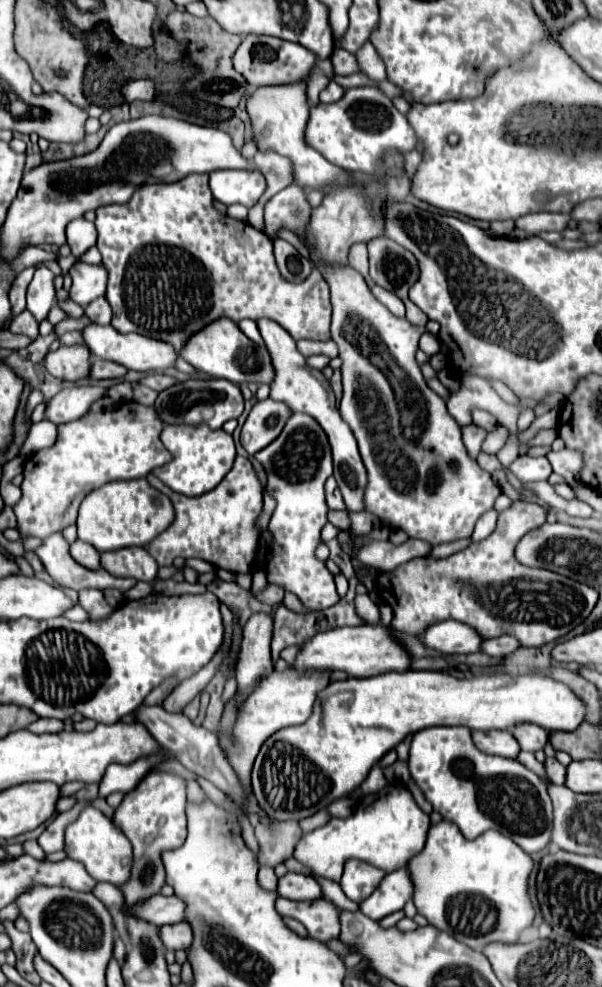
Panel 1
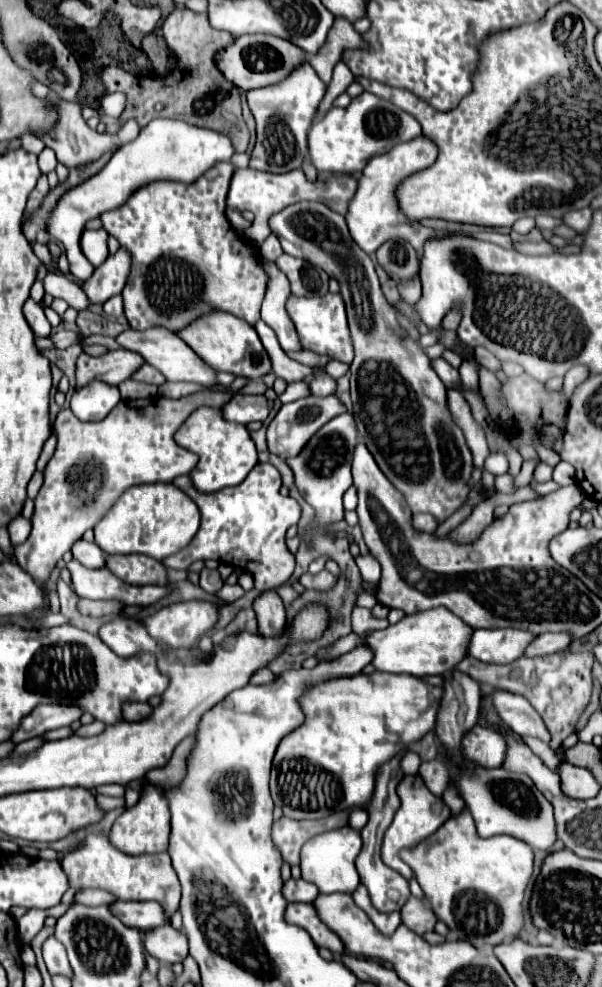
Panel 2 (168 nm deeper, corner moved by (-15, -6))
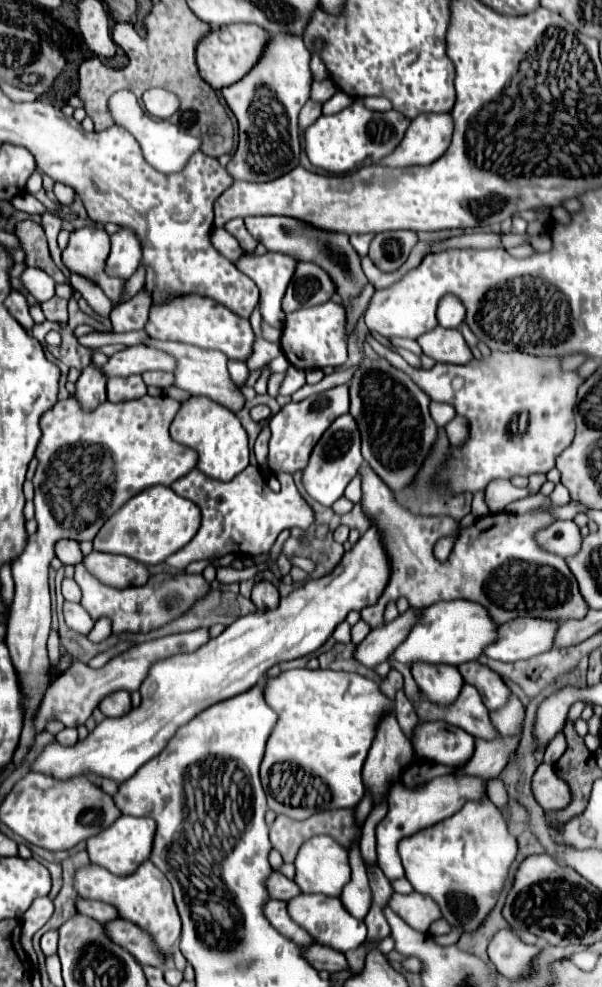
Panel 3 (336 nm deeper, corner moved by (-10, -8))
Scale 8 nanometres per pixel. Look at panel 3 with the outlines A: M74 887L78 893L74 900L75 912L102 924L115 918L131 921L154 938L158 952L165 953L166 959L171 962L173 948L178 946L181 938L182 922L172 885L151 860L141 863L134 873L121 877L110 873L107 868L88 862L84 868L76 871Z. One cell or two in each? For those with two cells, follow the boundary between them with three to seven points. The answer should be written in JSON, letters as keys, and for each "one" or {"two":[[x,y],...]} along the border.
{"A":{"two":[[78,896],[109,903],[117,911],[118,917]]}}

